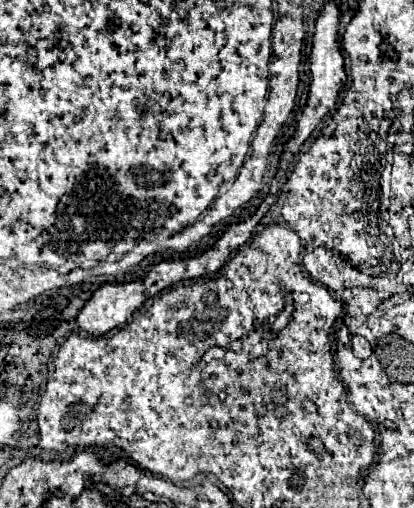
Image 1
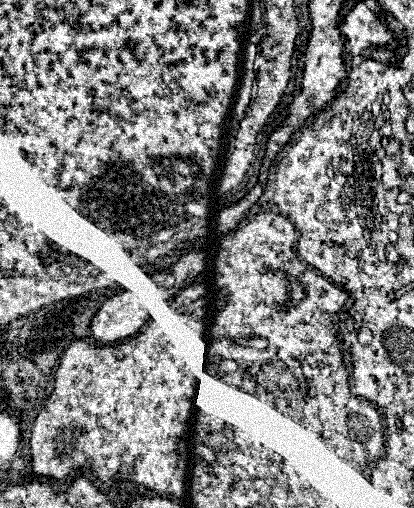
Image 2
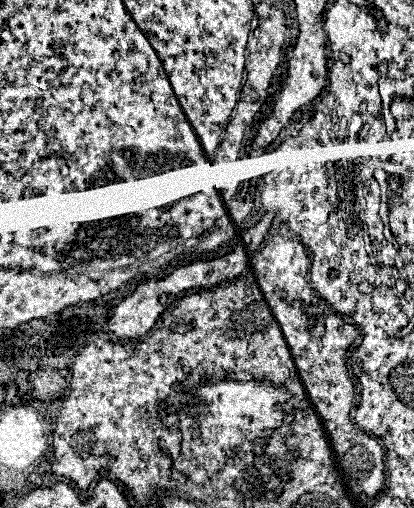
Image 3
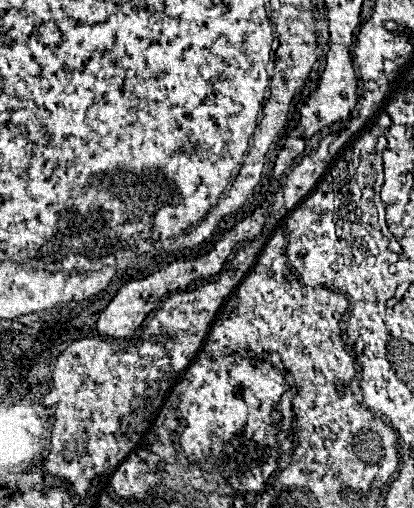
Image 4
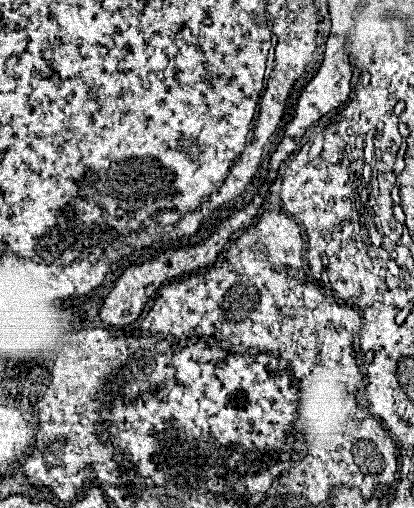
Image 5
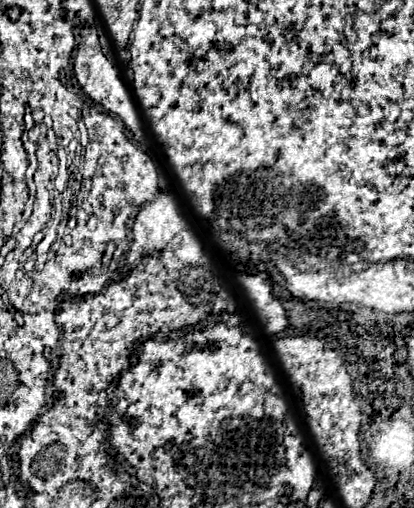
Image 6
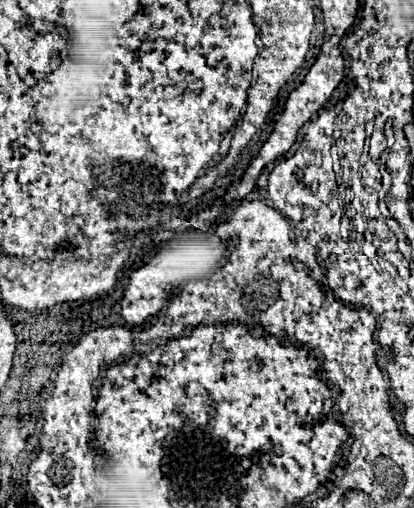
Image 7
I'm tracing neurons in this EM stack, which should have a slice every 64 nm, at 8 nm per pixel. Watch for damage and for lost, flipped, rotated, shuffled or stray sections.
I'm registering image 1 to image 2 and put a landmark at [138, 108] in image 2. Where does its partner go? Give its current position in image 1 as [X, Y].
[114, 119]

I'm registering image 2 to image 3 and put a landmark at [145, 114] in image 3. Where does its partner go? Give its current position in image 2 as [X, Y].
[179, 124]

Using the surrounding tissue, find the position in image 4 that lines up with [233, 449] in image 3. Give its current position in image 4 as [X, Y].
[214, 435]

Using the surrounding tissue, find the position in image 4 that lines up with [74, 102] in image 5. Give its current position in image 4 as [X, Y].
[74, 109]

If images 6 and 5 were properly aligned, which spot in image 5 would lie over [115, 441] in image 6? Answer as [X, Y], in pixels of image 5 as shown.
[308, 446]

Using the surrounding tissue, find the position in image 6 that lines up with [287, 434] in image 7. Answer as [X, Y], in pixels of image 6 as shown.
[151, 425]

